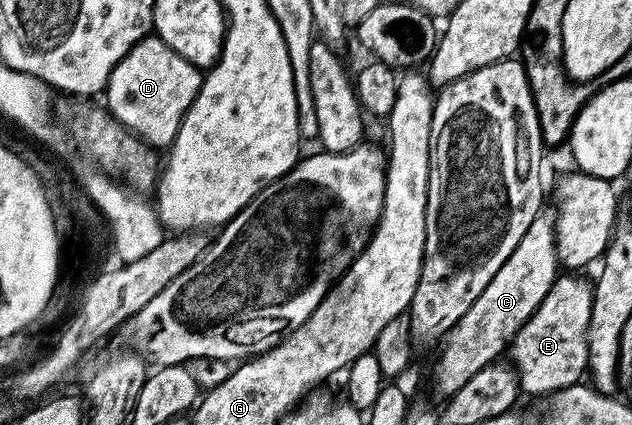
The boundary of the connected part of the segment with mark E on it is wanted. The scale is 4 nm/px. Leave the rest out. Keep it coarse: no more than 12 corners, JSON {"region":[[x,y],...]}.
{"region":[[564,272],[512,337],[521,391],[588,370],[593,283]]}

